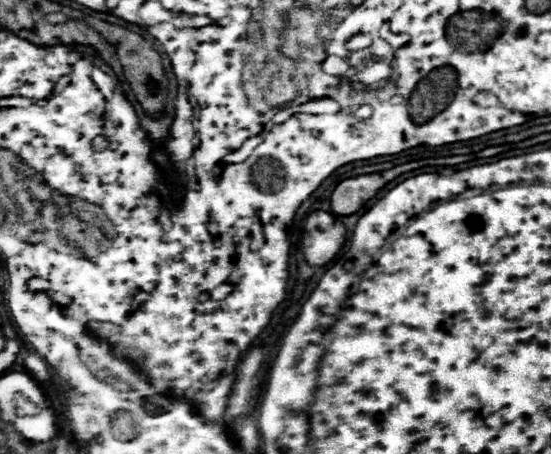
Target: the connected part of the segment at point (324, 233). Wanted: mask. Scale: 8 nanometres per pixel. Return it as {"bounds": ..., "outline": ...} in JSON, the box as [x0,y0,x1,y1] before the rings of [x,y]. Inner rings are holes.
{"bounds":[302,211,346,265],"outline":[[[314,211],[308,215],[304,225],[302,251],[310,265],[330,263],[342,249],[344,241],[346,227],[336,215],[328,211]]]}

